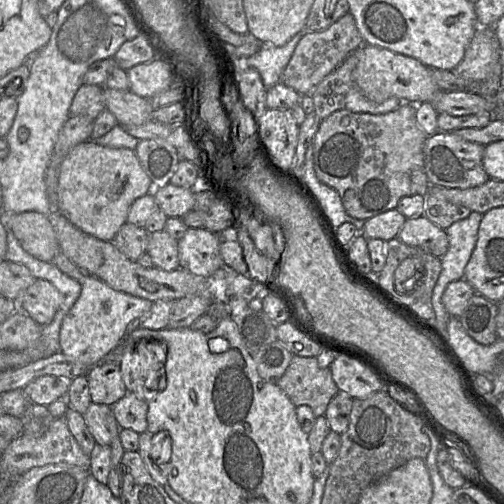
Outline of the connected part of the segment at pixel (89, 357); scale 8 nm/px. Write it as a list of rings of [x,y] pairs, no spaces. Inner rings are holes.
[[[90,274],[79,282],[81,294],[62,321],[59,351],[86,366],[95,366],[125,339],[129,323],[148,313],[153,302],[117,291]]]

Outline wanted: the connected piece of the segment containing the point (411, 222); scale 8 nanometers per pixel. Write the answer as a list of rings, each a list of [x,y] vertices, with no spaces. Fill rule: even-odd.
[[[424,215],[407,219],[398,238],[405,244],[419,247],[438,258],[442,258],[449,247],[446,230],[431,222]]]

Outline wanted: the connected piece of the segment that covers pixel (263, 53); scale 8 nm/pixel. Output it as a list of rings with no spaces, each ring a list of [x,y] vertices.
[[[307,28],[300,30],[283,46],[276,46],[271,42],[262,42],[260,50],[252,56],[239,57],[240,68],[255,68],[262,79],[266,90],[281,81],[281,75],[288,64],[296,45],[307,34]]]

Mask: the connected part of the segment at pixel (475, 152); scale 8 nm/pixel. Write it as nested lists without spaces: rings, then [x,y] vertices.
[[[438,130],[424,144],[425,172],[430,184],[460,189],[484,184],[490,179],[483,166],[484,149],[484,145],[467,141],[455,132]]]

